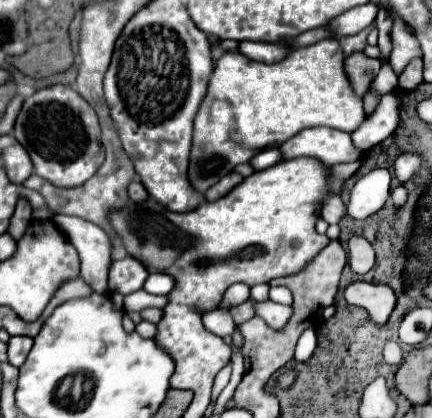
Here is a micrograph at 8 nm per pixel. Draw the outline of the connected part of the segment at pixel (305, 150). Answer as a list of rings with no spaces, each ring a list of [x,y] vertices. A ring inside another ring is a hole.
[[[306,128],[304,132],[298,132],[292,140],[284,142],[280,146],[286,158],[298,158],[298,156],[310,156],[320,160],[326,166],[338,164],[338,162],[354,162],[360,158],[360,152],[352,146],[350,134],[344,134],[334,128]]]

